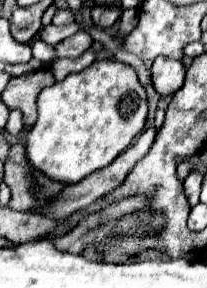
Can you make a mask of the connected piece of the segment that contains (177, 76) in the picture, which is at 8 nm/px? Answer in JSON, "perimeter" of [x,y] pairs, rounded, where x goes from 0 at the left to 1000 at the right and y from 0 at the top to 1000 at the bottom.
{"perimeter":[[[763,194],[725,236],[734,250],[734,299],[773,333],[831,333],[850,313],[879,306],[899,271],[899,229],[879,208],[821,208]]]}

